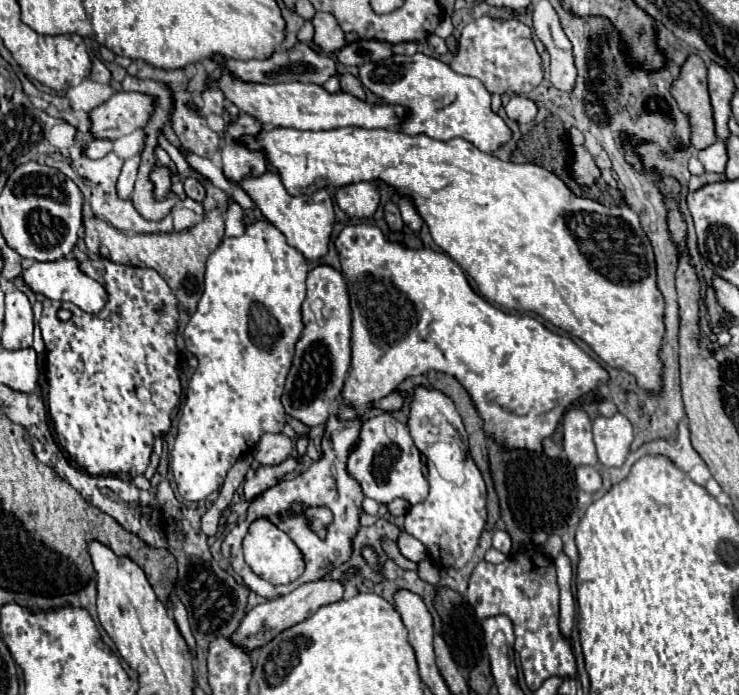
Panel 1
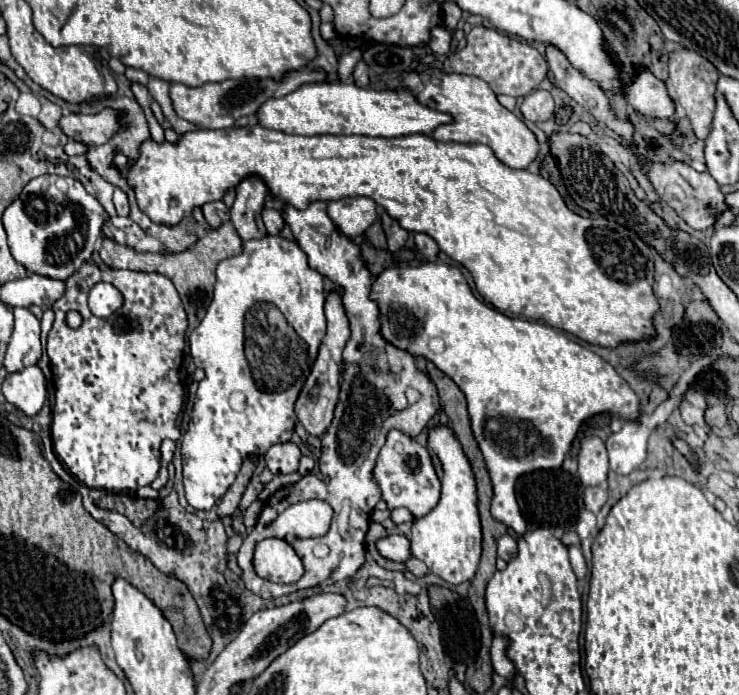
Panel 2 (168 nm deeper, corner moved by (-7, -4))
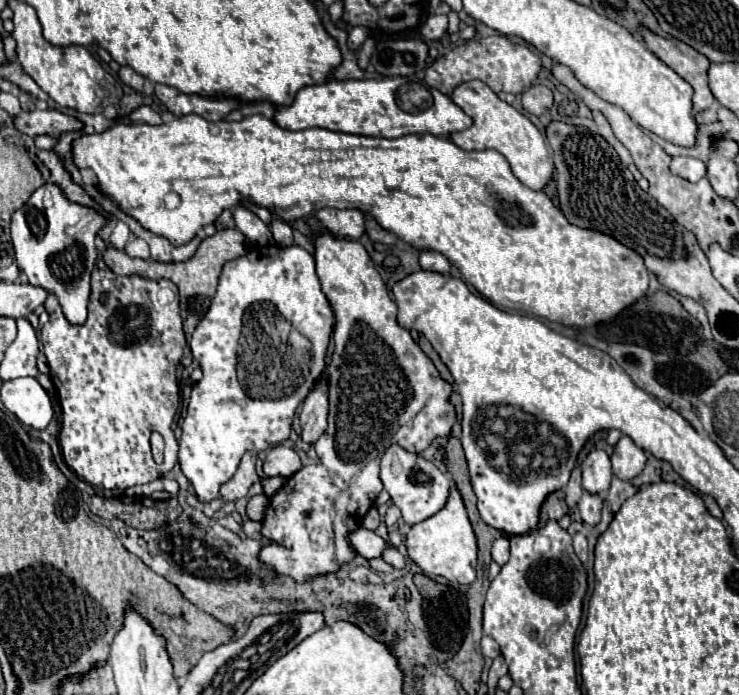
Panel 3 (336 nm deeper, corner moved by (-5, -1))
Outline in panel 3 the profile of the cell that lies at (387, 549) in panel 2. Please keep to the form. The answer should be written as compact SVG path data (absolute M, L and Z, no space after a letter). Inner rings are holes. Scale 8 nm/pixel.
M358 527L354 533L350 533L350 545L358 555L366 559L382 557L384 549L388 547L388 543L382 537L378 537L374 531L368 531L364 527Z

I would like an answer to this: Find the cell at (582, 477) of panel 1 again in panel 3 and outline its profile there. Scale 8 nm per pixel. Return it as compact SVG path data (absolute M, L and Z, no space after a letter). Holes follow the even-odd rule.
M582 493L582 499L578 501L578 511L584 523L596 525L600 521L600 511L602 511L602 497L594 493Z

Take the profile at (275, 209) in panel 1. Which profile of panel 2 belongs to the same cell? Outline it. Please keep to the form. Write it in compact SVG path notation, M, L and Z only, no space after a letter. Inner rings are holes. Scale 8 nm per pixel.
M316 202L316 204L310 204L304 212L296 210L296 208L284 208L284 220L286 224L292 228L292 234L296 238L296 242L300 244L300 248L308 254L308 264L320 272L322 276L330 278L338 288L340 288L340 294L342 294L342 306L346 310L346 318L350 322L350 338L346 342L346 348L344 348L344 354L342 354L342 360L344 360L344 366L342 366L342 390L340 390L340 398L338 398L338 404L336 404L336 410L334 410L334 420L328 428L328 432L322 436L322 454L320 454L320 474L306 474L302 476L302 480L298 480L296 484L292 486L286 486L282 490L278 490L276 494L272 494L266 502L264 502L264 508L262 508L262 514L260 514L260 524L272 524L278 514L282 514L282 510L286 510L288 506L296 504L296 502L302 502L302 500L312 500L312 498L318 498L318 500L326 500L332 508L334 508L334 516L331 522L330 530L328 534L320 536L320 538L304 538L304 540L298 540L298 556L304 564L304 576L296 582L296 584L274 584L266 578L260 578L254 570L252 563L253 553L256 543L263 540L268 536L264 534L264 529L260 529L257 525L253 531L245 537L243 543L237 553L237 563L242 570L242 580L248 588L252 590L256 596L260 598L278 598L278 596L284 596L284 594L292 594L292 592L298 592L298 590L306 590L306 588L314 588L314 586L324 586L324 584L334 584L338 580L344 580L344 578L352 578L356 574L356 570L364 564L364 536L366 536L366 530L368 530L368 522L370 522L370 514L374 510L374 506L378 504L380 500L380 488L373 477L373 468L375 466L375 460L386 442L387 433L390 430L384 430L384 420L392 414L396 414L398 410L404 410L410 406L408 398L406 398L406 386L404 382L430 382L424 372L420 372L416 368L416 362L414 362L414 356L406 350L400 350L396 346L392 346L390 342L386 342L380 334L380 308L378 308L378 302L376 300L370 300L370 286L372 286L372 278L370 278L370 272L368 268L364 266L364 260L360 256L360 248L346 236L342 236L336 226L332 224L332 220L328 218L326 214L326 204L324 202ZM316 544L326 544L330 548L330 554L324 556L324 558L316 558L312 556L314 552L314 546Z

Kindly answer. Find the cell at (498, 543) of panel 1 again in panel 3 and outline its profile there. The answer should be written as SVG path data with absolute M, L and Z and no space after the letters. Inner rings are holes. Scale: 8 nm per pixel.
M500 537L492 543L492 559L498 563L498 565L504 565L510 557L510 543L508 543L508 537Z

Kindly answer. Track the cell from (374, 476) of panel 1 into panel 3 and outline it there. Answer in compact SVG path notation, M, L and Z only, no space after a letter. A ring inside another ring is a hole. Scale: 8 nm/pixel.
M390 445L384 451L380 461L380 479L384 483L384 489L390 493L394 505L400 507L402 519L408 525L420 523L432 517L434 513L438 513L446 505L450 491L450 479L438 467L434 467L434 463L426 461L418 453L410 453L402 449L400 445Z

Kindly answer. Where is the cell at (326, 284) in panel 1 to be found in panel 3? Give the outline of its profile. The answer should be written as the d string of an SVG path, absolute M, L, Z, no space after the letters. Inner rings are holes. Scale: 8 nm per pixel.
M322 373L302 403L300 437L304 439L304 443L310 445L316 443L316 439L326 431L326 417L328 417L328 377L326 373Z

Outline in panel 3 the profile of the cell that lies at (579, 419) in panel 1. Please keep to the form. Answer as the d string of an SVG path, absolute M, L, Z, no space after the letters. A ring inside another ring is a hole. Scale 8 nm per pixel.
M594 449L582 461L582 487L596 495L606 495L612 479L610 457L602 449Z

